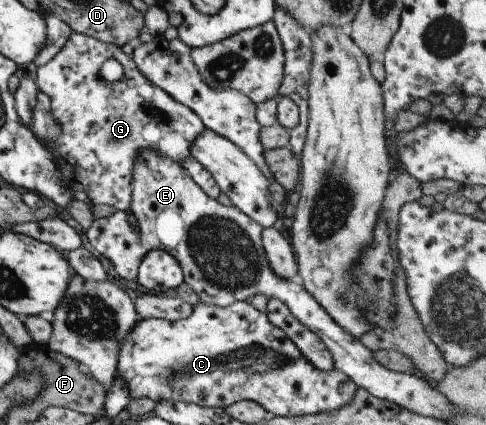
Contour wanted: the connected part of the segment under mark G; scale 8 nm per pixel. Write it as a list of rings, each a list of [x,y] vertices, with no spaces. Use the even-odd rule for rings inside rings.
[[[70,34],[61,51],[49,63],[38,66],[36,70],[36,84],[41,92],[49,96],[51,111],[62,129],[55,142],[45,145],[52,151],[62,173],[62,180],[74,199],[83,201],[91,208],[105,203],[113,205],[117,210],[127,210],[132,200],[132,171],[136,155],[141,150],[154,149],[181,163],[190,154],[193,141],[206,128],[192,109],[153,85],[135,65],[133,58],[119,46],[97,38]],[[107,59],[116,59],[123,66],[121,79],[110,82],[101,77],[101,65]]]

